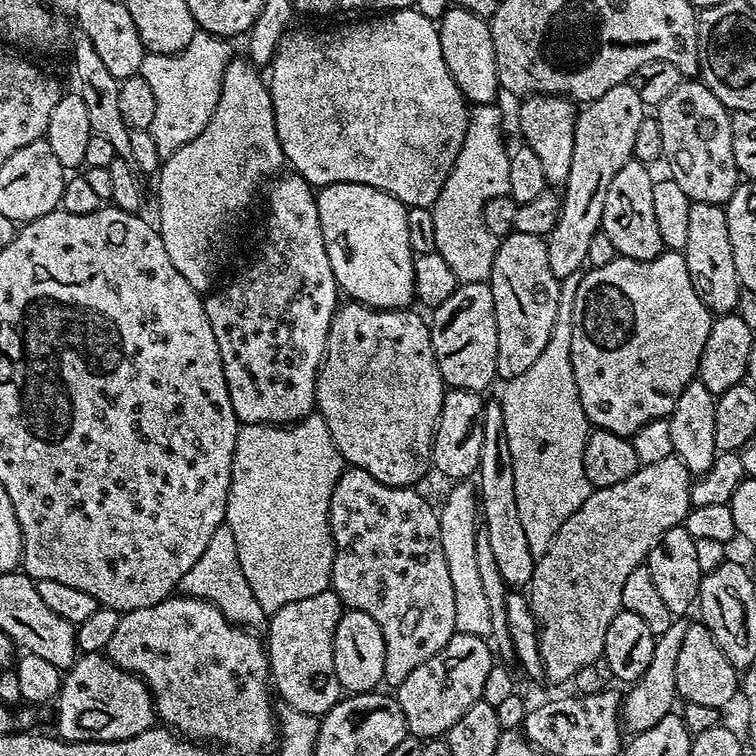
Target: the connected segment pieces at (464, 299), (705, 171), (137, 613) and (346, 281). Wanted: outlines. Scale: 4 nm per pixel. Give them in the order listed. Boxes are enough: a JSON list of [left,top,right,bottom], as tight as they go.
[[428,280,498,393],[654,78,734,206],[106,594,278,752],[316,184,416,310]]

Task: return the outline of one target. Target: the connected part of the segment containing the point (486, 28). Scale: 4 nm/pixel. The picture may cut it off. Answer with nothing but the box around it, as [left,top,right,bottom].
[438,7,501,104]

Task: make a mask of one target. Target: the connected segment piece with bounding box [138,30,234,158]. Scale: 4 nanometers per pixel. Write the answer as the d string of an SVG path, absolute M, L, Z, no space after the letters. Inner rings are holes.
M200 30L190 46L178 54L153 52L145 55L138 75L146 78L150 86L154 86L154 122L150 131L160 157L174 155L182 146L186 146L186 142L198 138L198 134L206 130L218 106L224 71L234 56L228 44L231 43L225 37L212 36L209 32Z

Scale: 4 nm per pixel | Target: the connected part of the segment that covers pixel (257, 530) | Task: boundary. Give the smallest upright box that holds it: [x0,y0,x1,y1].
[224,414,346,614]

